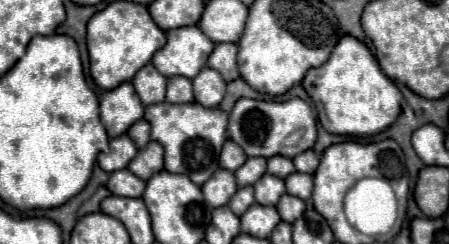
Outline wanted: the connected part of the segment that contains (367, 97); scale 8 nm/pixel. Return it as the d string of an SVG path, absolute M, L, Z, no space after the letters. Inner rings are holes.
M342 36L332 56L320 68L308 70L302 82L318 112L319 123L330 134L340 136L374 136L386 130L400 114L402 92L380 70L376 58L364 42L354 36Z

